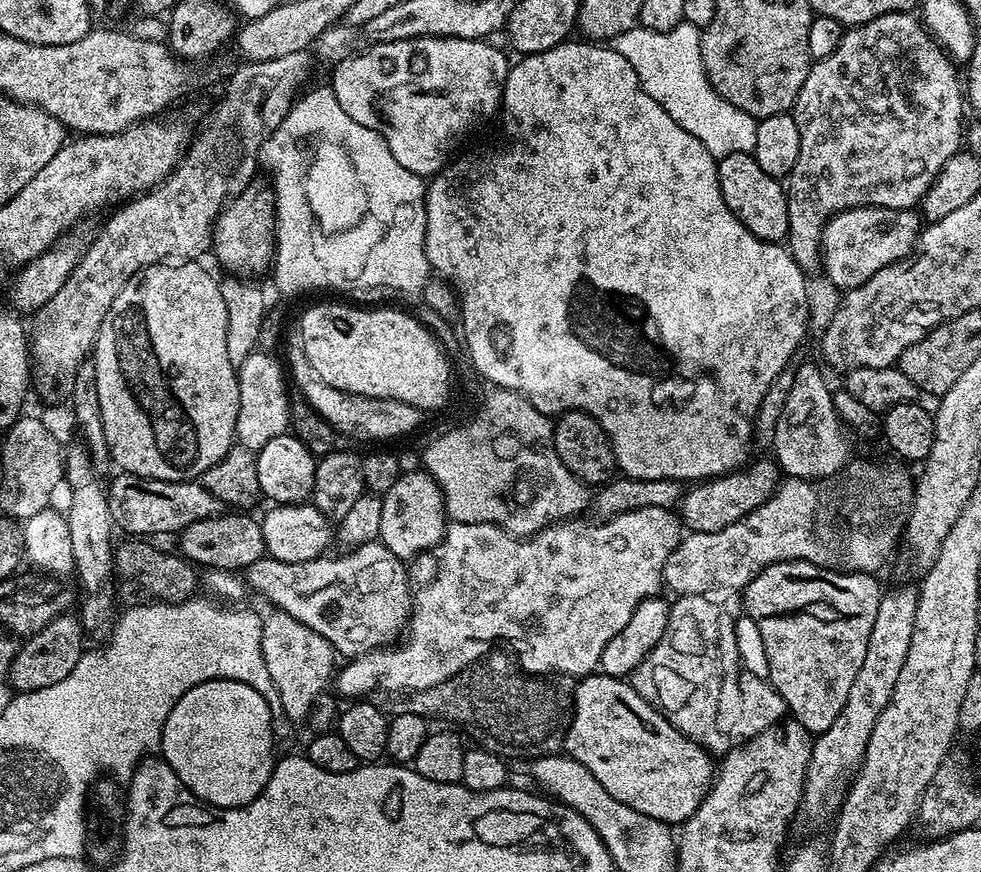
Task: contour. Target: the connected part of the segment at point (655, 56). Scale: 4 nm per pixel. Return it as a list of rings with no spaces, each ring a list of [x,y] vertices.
[[[686,23],[678,24],[666,33],[637,26],[618,34],[614,47],[630,66],[634,66],[642,90],[646,90],[646,94],[650,94],[682,130],[690,130],[712,156],[719,158],[752,152],[758,138],[757,117],[746,114],[746,110],[738,110],[738,106],[726,102],[726,98],[714,90],[702,62],[701,35],[701,29]]]

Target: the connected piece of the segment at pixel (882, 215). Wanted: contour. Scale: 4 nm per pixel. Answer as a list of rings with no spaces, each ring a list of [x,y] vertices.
[[[851,208],[830,217],[820,239],[820,263],[826,279],[834,287],[861,288],[878,270],[910,255],[922,231],[922,216],[910,208]]]

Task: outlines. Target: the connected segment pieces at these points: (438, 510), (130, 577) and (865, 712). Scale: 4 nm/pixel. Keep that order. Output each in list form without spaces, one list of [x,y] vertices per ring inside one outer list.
[[[423,470],[405,471],[382,496],[382,518],[379,541],[395,556],[408,562],[433,549],[444,537],[446,513],[444,496],[436,485],[436,479]]]
[[[128,538],[125,541],[125,544],[117,543],[114,548],[114,576],[118,581],[119,599],[125,605],[135,606],[149,602],[180,604],[197,595],[196,570],[189,561],[176,554],[171,556],[168,552],[159,552],[152,545],[155,543],[140,538]]]
[[[908,584],[901,588],[892,588],[883,593],[878,606],[878,615],[874,617],[874,630],[870,630],[870,642],[866,642],[866,658],[850,686],[846,706],[834,718],[830,730],[819,733],[812,741],[812,753],[804,779],[803,815],[812,820],[822,819],[826,813],[833,813],[837,806],[844,803],[844,793],[870,742],[874,722],[878,714],[886,710],[898,683],[898,674],[902,662],[906,662],[906,650],[910,650],[910,634],[914,634],[914,614],[916,613],[917,589]]]

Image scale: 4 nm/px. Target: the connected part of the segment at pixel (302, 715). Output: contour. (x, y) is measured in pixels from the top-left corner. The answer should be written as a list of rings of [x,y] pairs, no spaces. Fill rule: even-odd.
[[[279,610],[269,613],[262,620],[262,658],[266,658],[266,670],[270,670],[283,710],[291,720],[300,722],[307,719],[314,698],[327,689],[326,682],[329,683],[337,667],[338,656],[330,642],[310,630],[310,626]]]

